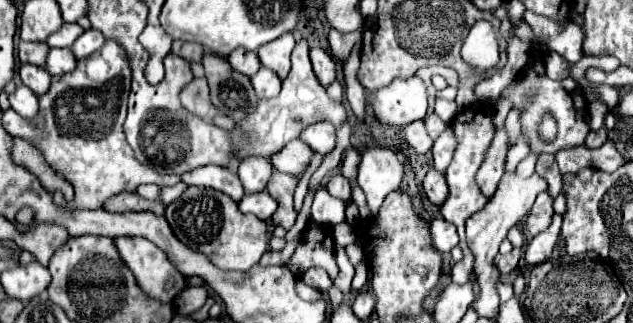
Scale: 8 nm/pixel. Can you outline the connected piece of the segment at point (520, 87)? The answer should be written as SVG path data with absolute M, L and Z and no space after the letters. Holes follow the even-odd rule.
M534 49L530 53L528 65L524 67L522 75L510 83L510 89L512 87L514 87L514 91L508 95L508 99L514 103L514 107L520 107L520 105L524 107L524 111L522 111L522 129L530 135L534 153L556 153L560 149L570 149L570 147L584 145L584 139L590 133L590 125L586 121L588 101L584 99L582 89L576 81L572 81L572 79L552 81L552 79L546 77L546 73L544 73L544 55L540 51ZM530 89L536 89L538 95L532 99L532 103L526 103L526 91L530 91ZM544 115L556 117L556 123L558 123L558 133L550 143L546 143L538 133Z

